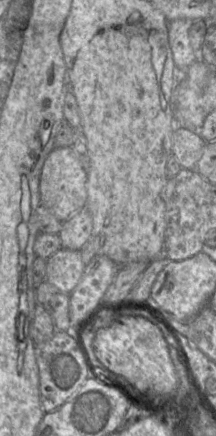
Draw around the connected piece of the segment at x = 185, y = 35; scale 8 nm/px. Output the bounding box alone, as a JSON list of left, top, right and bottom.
[168,19,198,74]

